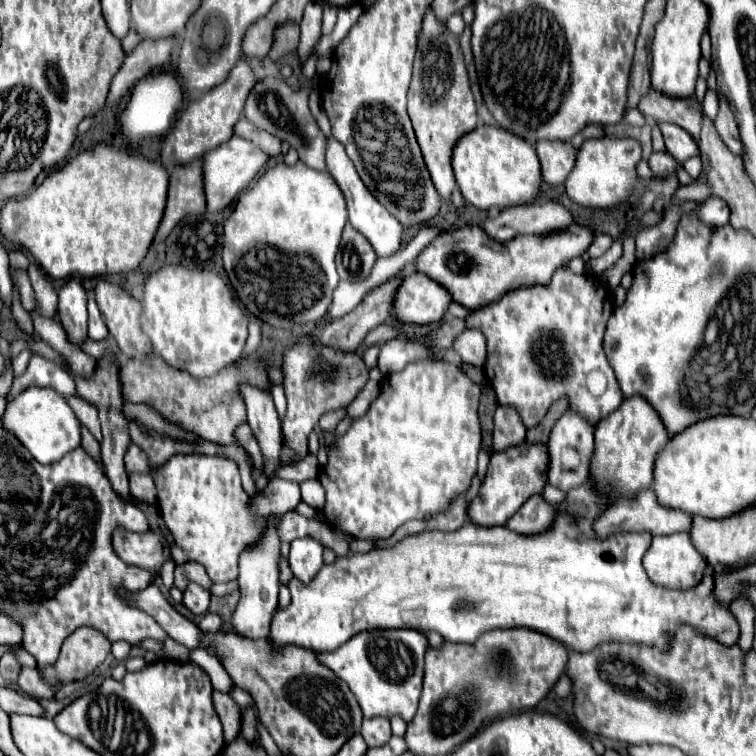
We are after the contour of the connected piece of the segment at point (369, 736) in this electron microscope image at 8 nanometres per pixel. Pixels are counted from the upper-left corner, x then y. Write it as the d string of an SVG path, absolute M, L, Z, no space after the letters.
M366 718L362 722L362 738L366 740L366 744L370 748L378 748L384 746L390 740L392 732L390 732L390 720L388 718Z

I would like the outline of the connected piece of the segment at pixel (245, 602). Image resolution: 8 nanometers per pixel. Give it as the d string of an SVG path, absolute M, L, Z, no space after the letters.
M268 520L268 528L262 536L262 542L258 546L244 550L244 554L240 556L240 576L238 576L240 602L230 618L230 626L236 634L244 638L258 640L270 636L270 622L278 608L278 580L276 580L278 558L280 558L280 538L272 522Z

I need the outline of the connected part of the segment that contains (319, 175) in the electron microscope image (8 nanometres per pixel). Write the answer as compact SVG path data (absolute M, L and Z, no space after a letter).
M300 162L296 166L276 164L268 168L258 182L240 194L232 214L224 222L224 270L234 286L238 300L264 324L274 328L294 328L312 320L320 320L330 304L332 292L338 286L338 272L334 266L336 248L340 244L342 228L348 220L346 204L340 188L324 172L316 172Z

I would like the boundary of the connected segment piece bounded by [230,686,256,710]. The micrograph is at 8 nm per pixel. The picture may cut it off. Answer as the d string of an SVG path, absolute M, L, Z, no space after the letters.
M234 686L232 688L232 694L230 694L234 700L236 700L236 704L242 708L242 710L246 710L246 708L254 708L256 704L254 704L254 700L252 700L252 696L248 694L248 692L244 692L244 690L240 690L238 686Z

